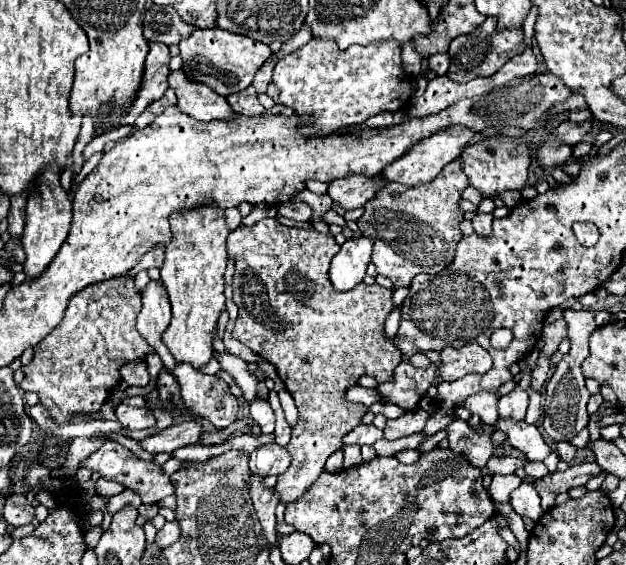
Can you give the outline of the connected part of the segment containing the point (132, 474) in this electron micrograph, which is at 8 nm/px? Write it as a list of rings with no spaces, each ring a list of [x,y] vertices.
[[[107,441],[97,453],[89,455],[87,459],[83,459],[79,463],[79,467],[87,467],[91,471],[97,471],[103,479],[109,479],[109,481],[119,481],[123,483],[125,487],[133,489],[139,493],[139,497],[143,499],[145,505],[149,503],[159,503],[161,499],[173,495],[173,483],[169,481],[169,477],[163,473],[163,467],[161,465],[155,465],[155,463],[147,463],[147,461],[141,461],[135,453],[131,453],[129,449],[125,449],[121,443],[117,441]]]

